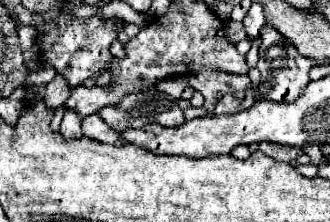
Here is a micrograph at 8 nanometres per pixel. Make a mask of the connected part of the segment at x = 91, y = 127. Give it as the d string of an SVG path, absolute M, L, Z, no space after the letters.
M89 114L83 118L83 136L87 138L93 138L93 140L99 140L99 142L105 142L105 144L123 144L119 142L115 130L111 130L99 114Z

